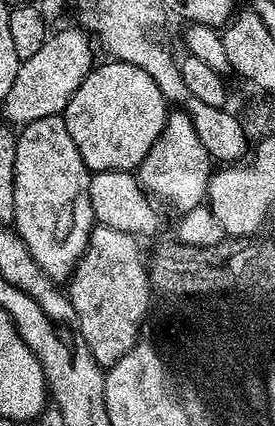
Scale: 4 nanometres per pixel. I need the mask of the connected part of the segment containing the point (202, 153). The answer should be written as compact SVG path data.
M183 109L169 110L168 119L164 123L162 133L154 145L150 145L150 153L140 162L138 178L140 186L149 196L169 203L176 213L183 213L201 206L208 193L208 180L214 170L214 160L209 155L206 145L202 145L198 137L198 129L194 129L194 121L190 121L188 112Z

